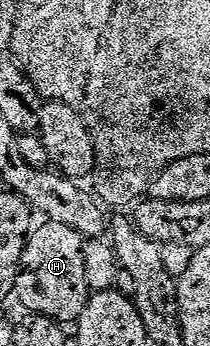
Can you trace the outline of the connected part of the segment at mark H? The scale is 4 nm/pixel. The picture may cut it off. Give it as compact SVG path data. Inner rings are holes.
M50 220L27 239L24 250L17 298L23 301L24 311L68 324L86 315L93 291L86 280L85 238L80 231Z

